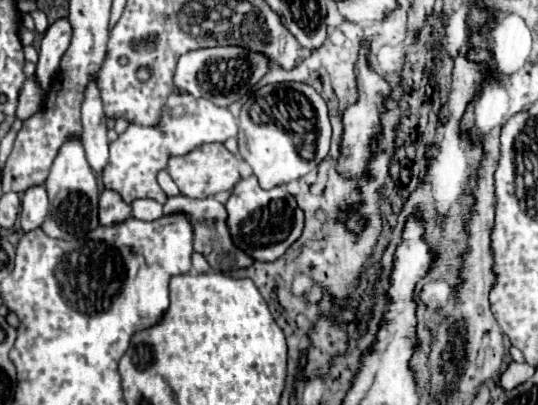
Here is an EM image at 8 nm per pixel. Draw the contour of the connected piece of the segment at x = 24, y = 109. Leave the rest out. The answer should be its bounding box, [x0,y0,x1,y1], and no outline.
[16,78,42,120]

